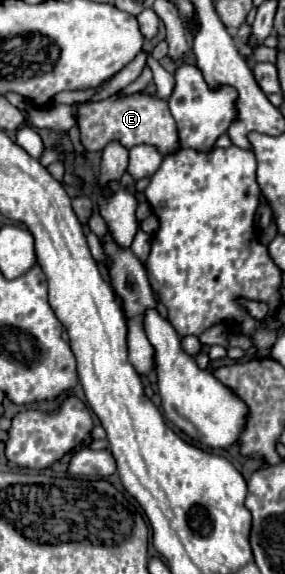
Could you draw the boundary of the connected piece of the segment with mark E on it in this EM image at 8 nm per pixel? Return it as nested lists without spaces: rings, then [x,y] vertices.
[[[135,93],[131,97],[119,97],[113,95],[101,103],[91,105],[79,105],[77,107],[77,123],[81,129],[81,143],[89,151],[101,151],[107,143],[119,141],[127,149],[135,145],[151,145],[157,147],[161,155],[175,153],[179,149],[177,145],[177,125],[169,113],[169,105],[163,99],[149,97]]]

